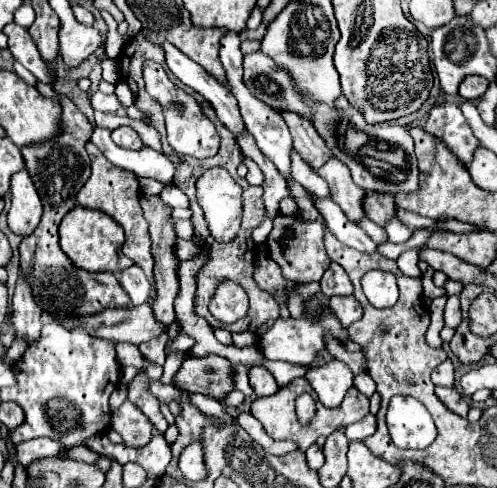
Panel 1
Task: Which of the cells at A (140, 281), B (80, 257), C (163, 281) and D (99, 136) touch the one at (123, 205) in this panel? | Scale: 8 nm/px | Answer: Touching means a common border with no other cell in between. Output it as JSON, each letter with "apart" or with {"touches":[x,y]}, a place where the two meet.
{"A":{"touches":[143,272]},"B":{"touches":[115,222]},"C":{"touches":[148,235]},"D":{"touches":[111,161]}}

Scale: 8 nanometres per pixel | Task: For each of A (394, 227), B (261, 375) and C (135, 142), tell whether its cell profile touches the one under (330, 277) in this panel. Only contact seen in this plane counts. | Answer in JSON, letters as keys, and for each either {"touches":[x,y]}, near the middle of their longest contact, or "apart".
{"A":"apart","B":"apart","C":"apart"}

